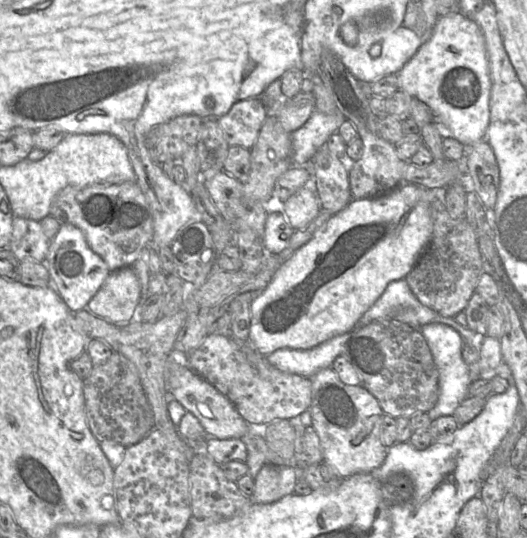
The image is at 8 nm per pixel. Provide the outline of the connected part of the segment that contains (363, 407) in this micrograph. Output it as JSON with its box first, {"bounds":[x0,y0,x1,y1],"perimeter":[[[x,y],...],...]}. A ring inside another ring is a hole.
{"bounds":[311,368,387,479],"perimeter":[[[332,368],[319,370],[311,377],[312,427],[321,444],[323,462],[346,479],[354,474],[371,473],[385,460],[387,449],[381,442],[380,429],[384,415],[377,399],[362,385],[344,384]]]}

